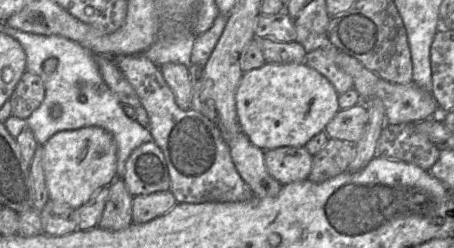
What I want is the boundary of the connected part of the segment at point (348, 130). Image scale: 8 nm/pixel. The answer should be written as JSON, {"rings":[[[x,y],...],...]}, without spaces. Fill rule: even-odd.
{"rings":[[[358,103],[347,109],[340,109],[326,125],[329,138],[356,143],[362,136],[368,121],[366,106]]]}

